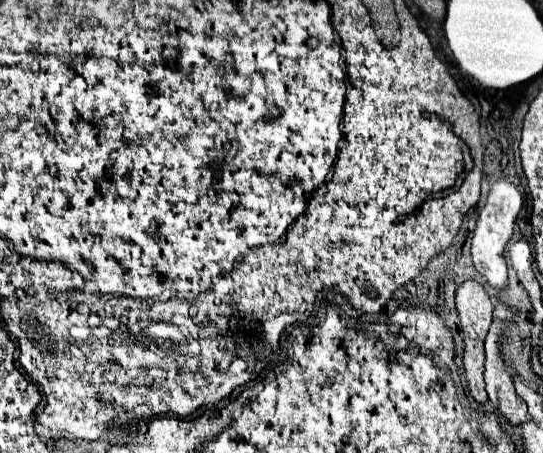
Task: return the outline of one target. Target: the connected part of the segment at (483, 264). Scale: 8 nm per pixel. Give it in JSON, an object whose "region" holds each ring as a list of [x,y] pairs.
{"region":[[[503,177],[491,185],[487,203],[479,211],[479,219],[477,219],[477,225],[473,231],[473,245],[471,245],[473,265],[495,289],[503,289],[507,285],[507,265],[505,265],[503,251],[505,251],[507,241],[513,235],[513,223],[515,223],[521,207],[523,207],[521,191],[509,179]]]}

